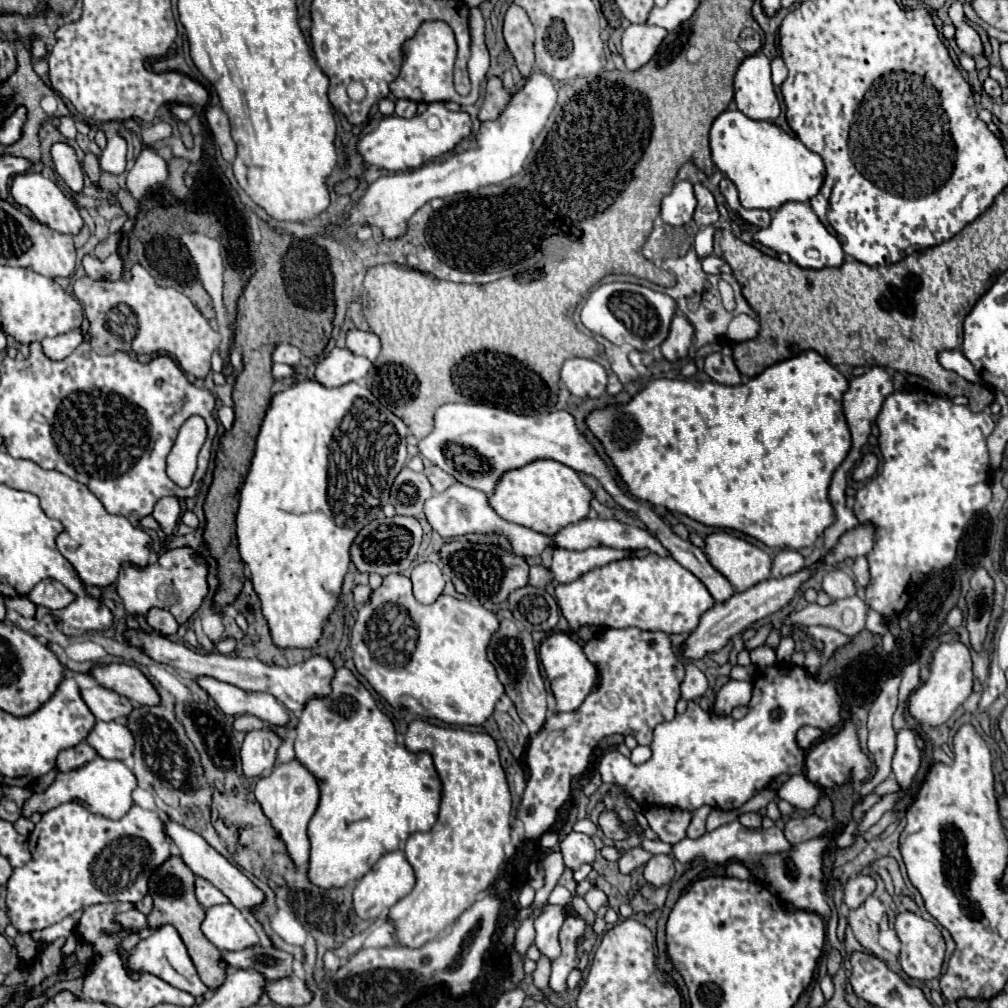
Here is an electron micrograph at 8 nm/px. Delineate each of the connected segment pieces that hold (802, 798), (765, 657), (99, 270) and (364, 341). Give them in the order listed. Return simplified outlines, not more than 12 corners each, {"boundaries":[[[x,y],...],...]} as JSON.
{"boundaries":[[[804,774],[780,786],[778,798],[796,810],[814,810],[822,790]],[[758,646],[750,652],[752,664],[768,668],[776,662],[772,646]],[[118,254],[98,260],[84,256],[82,266],[94,280],[118,282],[124,266]],[[370,330],[346,332],[346,346],[376,360],[380,338]]]}

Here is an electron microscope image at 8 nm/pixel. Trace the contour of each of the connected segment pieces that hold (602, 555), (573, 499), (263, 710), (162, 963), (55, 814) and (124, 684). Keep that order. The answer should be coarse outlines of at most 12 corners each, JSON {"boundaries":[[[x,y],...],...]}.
{"boundaries":[[[594,546],[582,552],[556,548],[550,568],[568,584],[584,572],[630,552]],[[554,460],[506,472],[488,500],[552,536],[584,520],[594,492]],[[210,676],[198,686],[228,716],[252,714],[284,726],[288,712],[272,694],[246,692]],[[172,926],[130,952],[130,970],[150,972],[178,990],[206,994]],[[48,810],[8,880],[20,932],[132,904],[172,856],[162,818]],[[128,664],[94,666],[90,676],[140,706],[158,706],[156,686]]]}

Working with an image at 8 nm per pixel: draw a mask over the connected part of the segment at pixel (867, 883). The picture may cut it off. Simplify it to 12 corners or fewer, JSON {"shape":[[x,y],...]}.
{"shape":[[868,874],[848,878],[844,902],[858,908],[876,888]]}

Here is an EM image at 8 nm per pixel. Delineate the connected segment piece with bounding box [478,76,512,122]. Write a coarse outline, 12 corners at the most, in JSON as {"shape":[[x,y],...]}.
{"shape":[[488,78],[478,118],[496,120],[512,94],[500,78]]}

